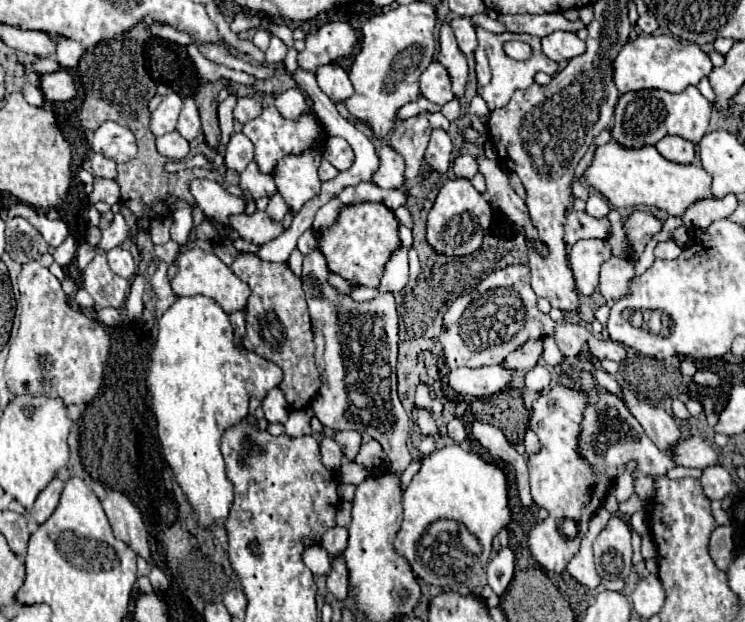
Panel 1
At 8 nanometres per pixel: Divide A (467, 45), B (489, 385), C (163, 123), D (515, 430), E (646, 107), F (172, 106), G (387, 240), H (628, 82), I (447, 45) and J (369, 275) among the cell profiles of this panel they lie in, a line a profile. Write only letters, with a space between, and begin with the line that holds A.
A
B
C F
D
E
G J
H
I

